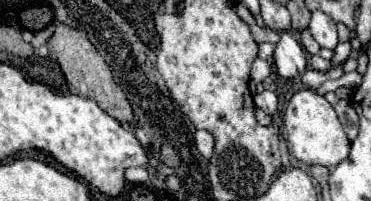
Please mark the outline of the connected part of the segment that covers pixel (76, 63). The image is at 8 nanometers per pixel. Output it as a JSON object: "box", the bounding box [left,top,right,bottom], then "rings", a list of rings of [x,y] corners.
{"box":[34,24,132,124],"rings":[[[56,24],[56,32],[54,32],[54,34],[52,34],[52,38],[50,38],[50,40],[48,40],[48,41],[47,41],[47,42],[48,42],[48,46],[47,46],[47,43],[46,43],[46,44],[45,44],[45,45],[43,45],[43,46],[41,46],[41,47],[40,47],[40,48],[39,48],[39,49],[37,49],[37,50],[34,50],[34,51],[35,51],[35,53],[37,53],[37,54],[38,54],[38,56],[40,56],[40,57],[42,57],[42,58],[52,58],[52,59],[53,59],[53,60],[56,60],[56,61],[57,61],[57,59],[54,59],[54,58],[53,58],[53,57],[52,57],[52,53],[51,53],[51,49],[50,49],[50,48],[52,48],[52,50],[54,50],[54,54],[56,54],[56,58],[58,58],[58,64],[60,64],[60,68],[62,68],[62,72],[64,72],[64,76],[66,76],[66,82],[68,82],[68,88],[70,88],[70,92],[72,92],[72,94],[76,94],[76,96],[84,96],[84,98],[90,98],[90,100],[96,100],[96,104],[100,104],[100,108],[104,108],[104,112],[108,112],[108,114],[110,114],[110,116],[112,116],[112,118],[116,118],[116,120],[120,120],[120,122],[122,122],[122,124],[124,124],[124,122],[130,122],[130,120],[132,120],[132,108],[130,108],[130,102],[128,102],[128,100],[126,100],[126,96],[124,96],[124,92],[122,92],[122,88],[120,88],[120,86],[118,86],[118,84],[116,84],[116,82],[114,82],[114,78],[112,78],[112,72],[110,72],[110,68],[108,68],[108,64],[106,64],[106,62],[104,62],[104,58],[102,58],[102,56],[100,56],[100,54],[98,54],[98,50],[96,50],[96,48],[94,48],[94,46],[92,46],[92,42],[90,42],[90,40],[88,40],[88,36],[86,36],[86,32],[82,32],[82,30],[76,30],[76,28],[70,28],[70,26],[64,26],[64,24]]]}

